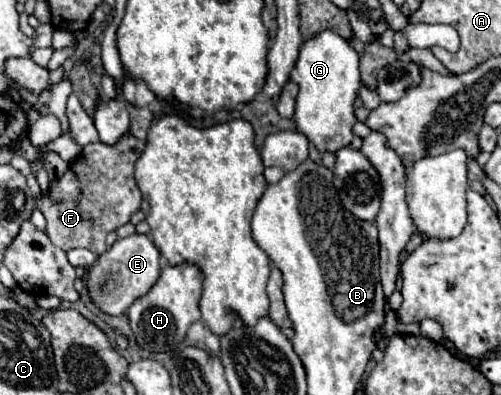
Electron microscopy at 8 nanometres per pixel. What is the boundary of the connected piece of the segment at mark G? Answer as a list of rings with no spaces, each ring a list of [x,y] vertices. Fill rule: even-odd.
[[[324,29],[322,33],[300,45],[296,65],[290,73],[290,79],[298,85],[294,121],[298,131],[304,133],[310,141],[314,141],[322,153],[334,153],[350,145],[350,141],[354,139],[352,125],[356,123],[356,117],[352,105],[362,83],[358,61],[360,59],[356,51],[348,47],[346,39],[342,39],[330,29]]]

